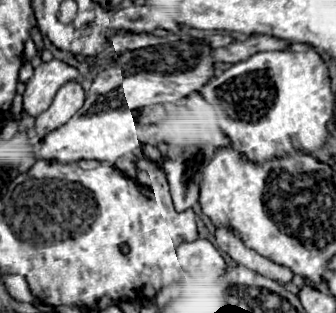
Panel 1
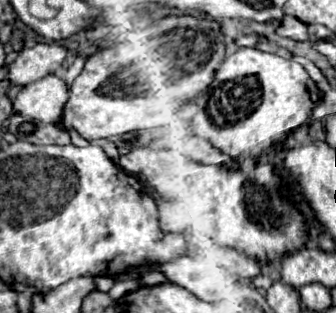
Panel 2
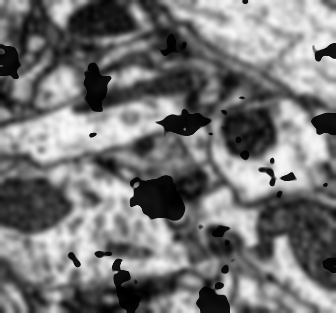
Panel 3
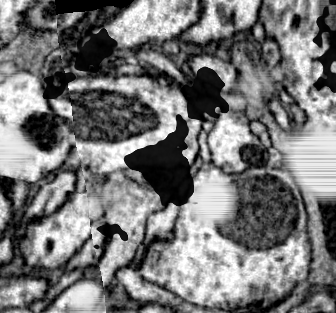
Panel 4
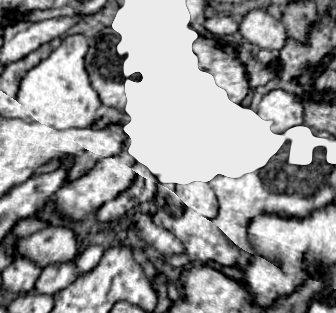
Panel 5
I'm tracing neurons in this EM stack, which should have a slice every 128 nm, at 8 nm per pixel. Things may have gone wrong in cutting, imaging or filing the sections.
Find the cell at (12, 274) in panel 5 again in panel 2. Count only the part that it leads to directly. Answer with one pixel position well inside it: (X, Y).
(284, 301)

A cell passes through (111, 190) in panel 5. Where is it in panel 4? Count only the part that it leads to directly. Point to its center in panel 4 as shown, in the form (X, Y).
(50, 243)

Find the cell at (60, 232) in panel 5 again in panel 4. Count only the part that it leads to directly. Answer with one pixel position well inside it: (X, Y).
(23, 291)

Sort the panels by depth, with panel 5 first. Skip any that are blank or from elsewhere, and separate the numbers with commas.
5, 4, 2, 1, 3

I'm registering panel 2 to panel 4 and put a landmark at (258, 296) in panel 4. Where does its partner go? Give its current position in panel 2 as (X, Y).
(30, 272)

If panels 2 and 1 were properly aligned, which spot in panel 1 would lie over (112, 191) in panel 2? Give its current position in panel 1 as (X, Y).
(136, 216)

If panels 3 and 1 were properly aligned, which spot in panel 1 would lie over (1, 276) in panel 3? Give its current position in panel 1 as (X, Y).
(17, 295)

